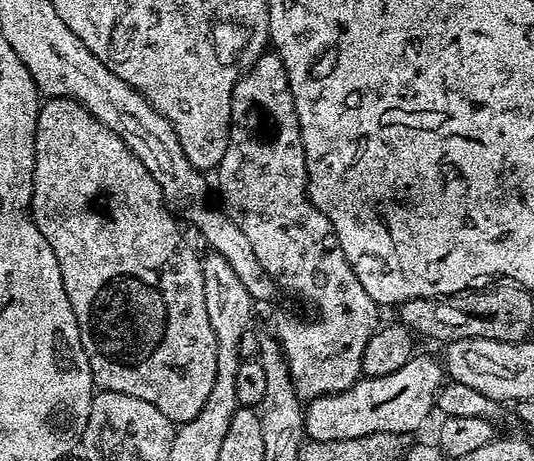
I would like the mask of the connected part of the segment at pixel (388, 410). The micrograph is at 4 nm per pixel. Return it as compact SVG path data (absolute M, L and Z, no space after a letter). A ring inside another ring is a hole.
M414 354L412 359L407 361L407 365L403 365L403 369L399 369L395 373L387 373L383 377L362 377L347 388L346 391L340 391L334 395L321 395L318 399L308 400L307 406L304 408L305 413L305 434L314 443L322 443L323 441L347 441L355 437L367 437L375 433L391 433L392 435L408 436L409 431L417 431L429 419L429 414L434 414L437 395L441 392L443 384L446 382L447 372L440 362L437 363L429 355Z

